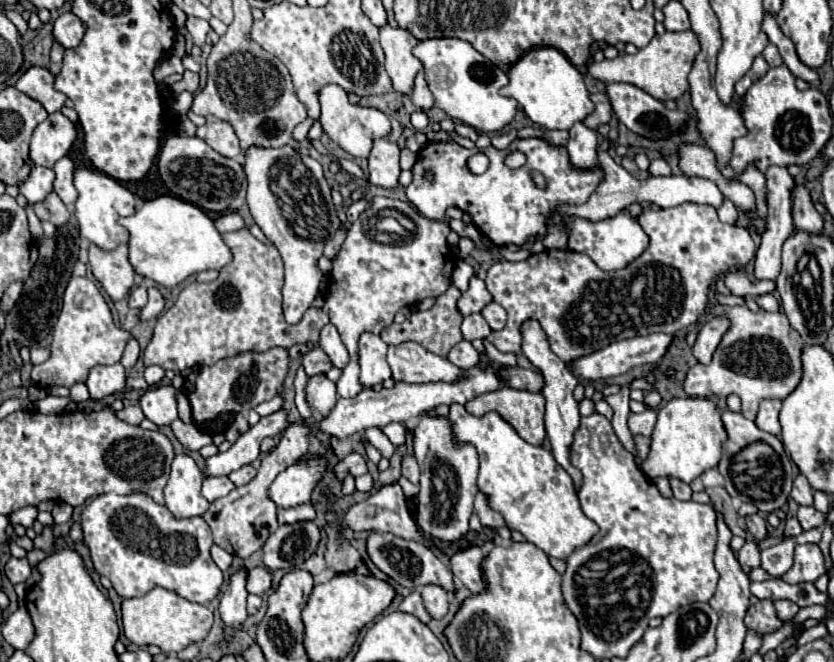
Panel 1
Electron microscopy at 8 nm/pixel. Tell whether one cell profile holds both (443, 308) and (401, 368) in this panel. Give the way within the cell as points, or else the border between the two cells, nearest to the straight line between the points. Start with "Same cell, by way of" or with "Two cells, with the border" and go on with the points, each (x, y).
Two cells, with the border (388, 344), (399, 345), (406, 341), (415, 341), (428, 349), (428, 351), (447, 358)

